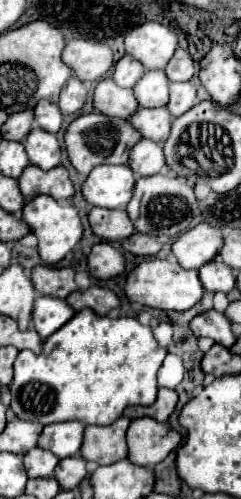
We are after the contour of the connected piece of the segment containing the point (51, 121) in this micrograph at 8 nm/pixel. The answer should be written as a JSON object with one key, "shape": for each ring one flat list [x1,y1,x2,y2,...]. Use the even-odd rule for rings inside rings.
{"shape":[[40,100,34,108,34,118,36,118,36,124,52,134,56,134,60,130,60,124,62,124,62,112,58,108,58,104,54,102,48,102,48,100]]}

